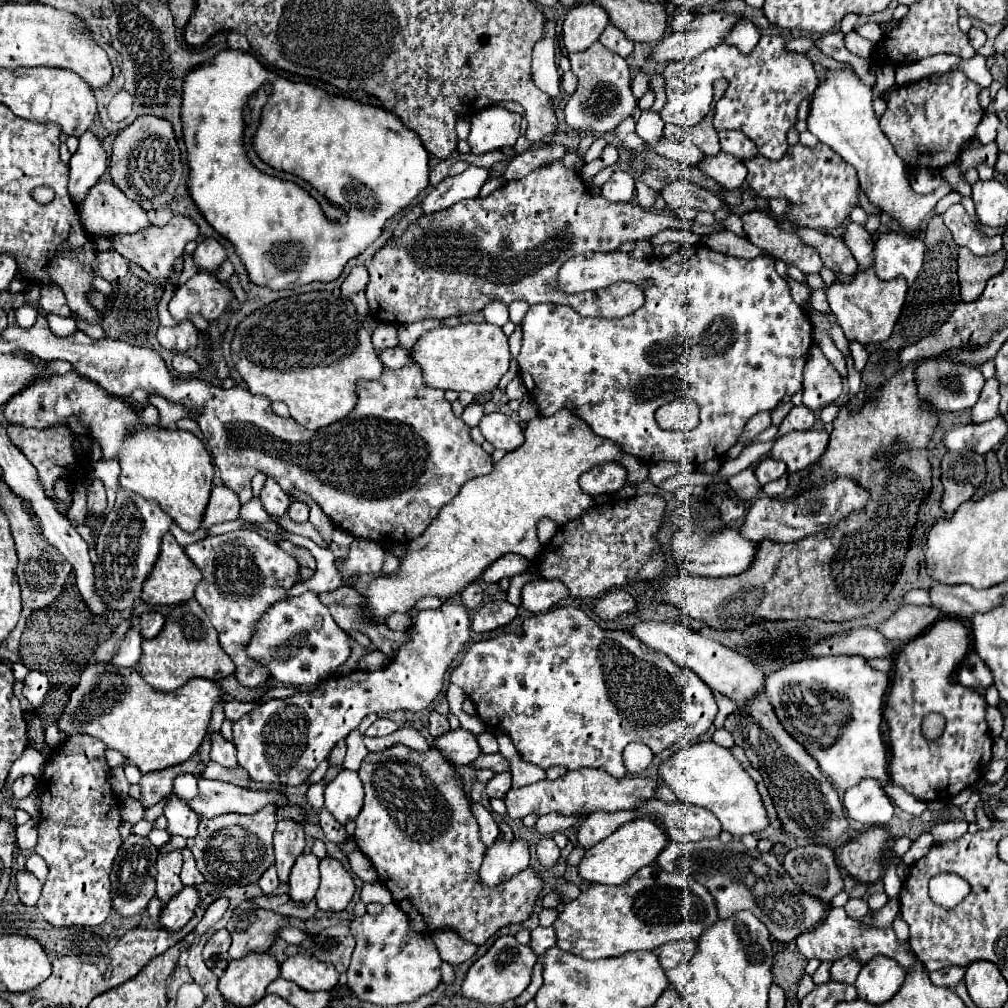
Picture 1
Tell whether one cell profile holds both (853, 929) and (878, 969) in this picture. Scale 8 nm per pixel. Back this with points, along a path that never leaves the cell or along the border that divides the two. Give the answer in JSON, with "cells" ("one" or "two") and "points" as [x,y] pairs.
{"cells":"two","points":[[862,965],[870,963],[877,956],[886,956],[896,960],[896,963],[899,963],[900,967],[907,974]]}

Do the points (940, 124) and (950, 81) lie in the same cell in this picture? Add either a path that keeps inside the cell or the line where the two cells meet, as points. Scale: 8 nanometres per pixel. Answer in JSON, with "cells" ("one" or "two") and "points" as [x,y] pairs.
{"cells":"one","points":[[942,123],[958,88]]}

